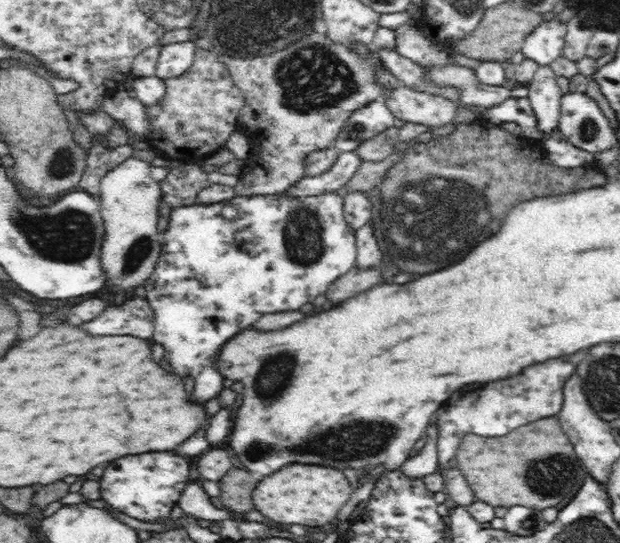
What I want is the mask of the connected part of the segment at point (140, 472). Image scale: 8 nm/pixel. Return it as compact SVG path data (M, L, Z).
M140 453L140 455L128 455L122 459L112 461L102 479L102 499L106 499L114 509L140 519L140 521L152 521L158 517L170 517L172 507L180 499L184 487L190 481L190 463L172 453Z

